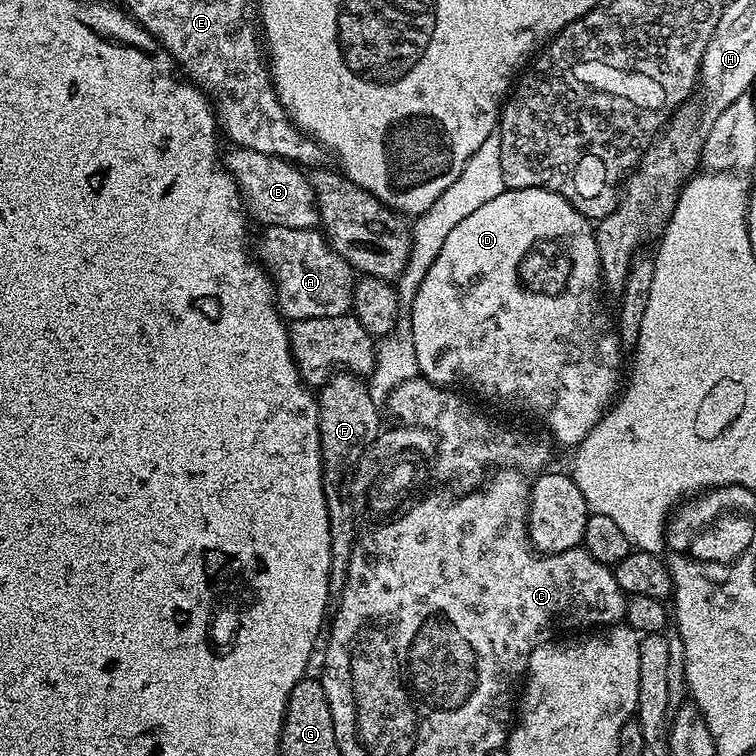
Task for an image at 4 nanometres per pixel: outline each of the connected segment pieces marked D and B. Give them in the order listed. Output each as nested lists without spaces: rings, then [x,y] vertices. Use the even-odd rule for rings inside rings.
[[[545,188],[505,189],[496,198],[482,204],[473,214],[455,226],[448,233],[440,252],[424,276],[419,288],[411,299],[412,334],[410,341],[417,355],[419,375],[438,384],[441,388],[452,388],[461,380],[469,384],[478,395],[500,408],[509,408],[512,412],[525,412],[528,416],[541,416],[552,431],[551,439],[557,445],[583,445],[585,438],[594,430],[596,424],[609,411],[610,405],[617,399],[622,388],[620,371],[624,368],[624,352],[620,333],[614,327],[614,320],[607,316],[600,300],[602,277],[600,275],[600,248],[597,246],[593,223],[554,191]]]
[[[249,148],[231,149],[232,153],[223,157],[222,163],[236,178],[241,197],[247,211],[261,220],[261,225],[277,228],[311,228],[320,224],[320,210],[316,206],[316,190],[310,176],[303,167],[280,156],[262,154]]]

